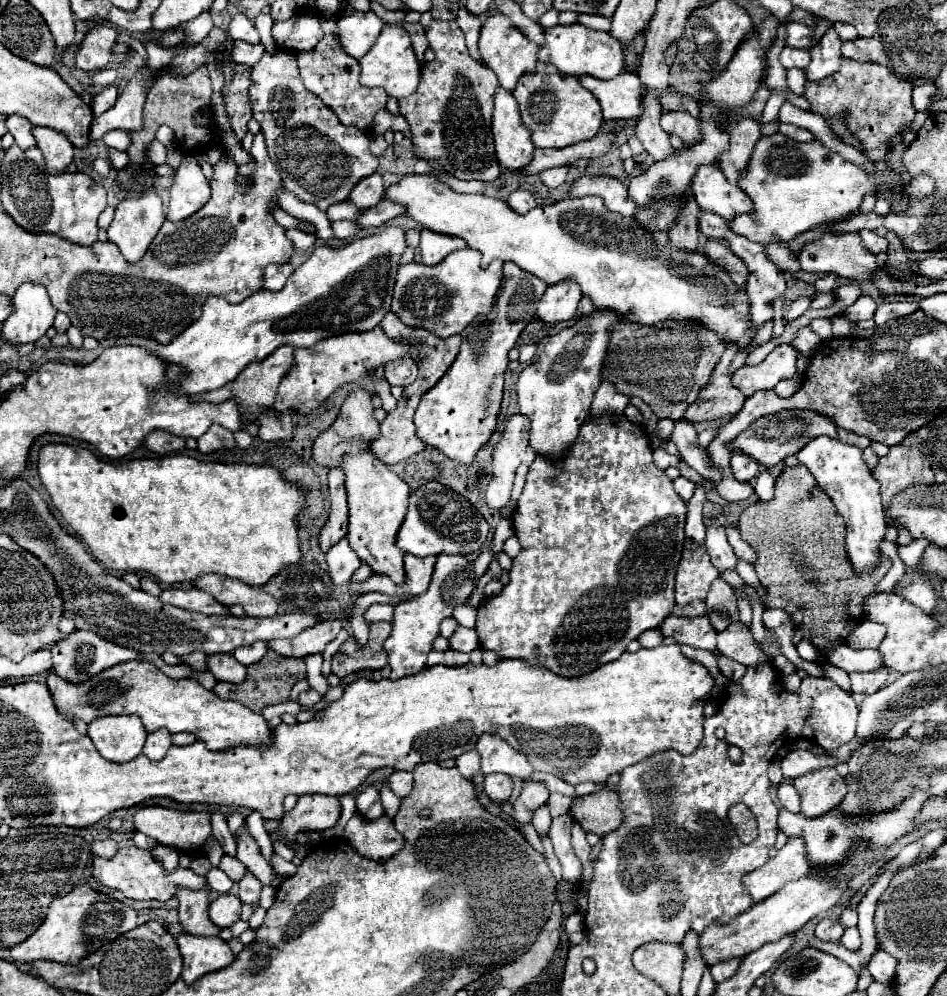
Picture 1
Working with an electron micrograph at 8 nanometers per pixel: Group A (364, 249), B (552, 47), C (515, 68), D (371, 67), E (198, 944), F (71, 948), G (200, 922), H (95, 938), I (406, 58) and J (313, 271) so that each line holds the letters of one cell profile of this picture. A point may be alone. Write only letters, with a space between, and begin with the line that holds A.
A J
B
C
D I
E
F H
G

